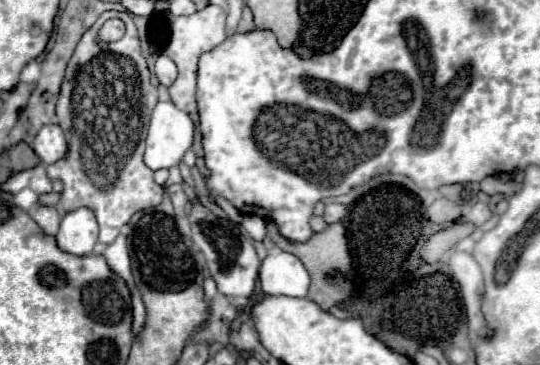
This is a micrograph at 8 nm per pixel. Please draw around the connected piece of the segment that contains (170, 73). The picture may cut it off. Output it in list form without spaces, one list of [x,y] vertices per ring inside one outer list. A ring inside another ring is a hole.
[[[160,55],[160,57],[156,59],[156,77],[158,77],[160,85],[170,87],[170,85],[174,83],[176,75],[178,75],[178,71],[176,71],[174,61],[172,61],[172,59],[168,59],[166,55]]]

